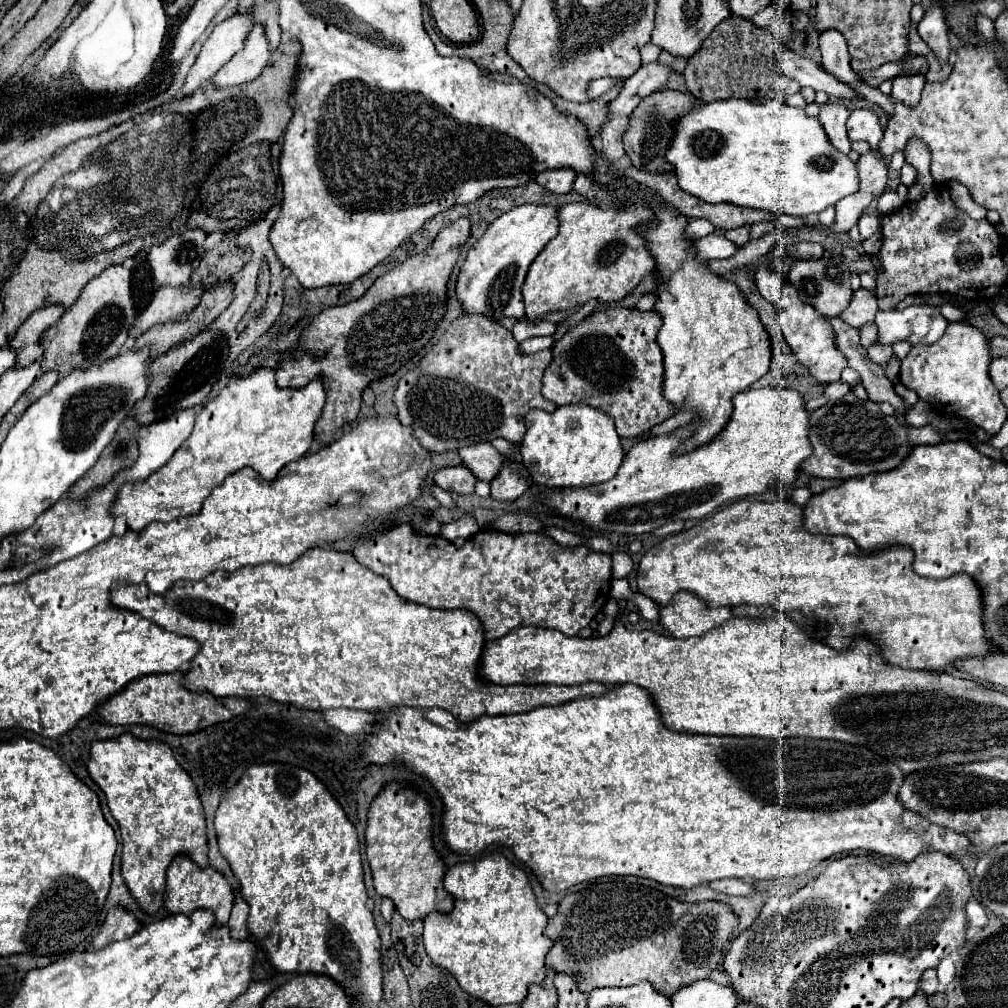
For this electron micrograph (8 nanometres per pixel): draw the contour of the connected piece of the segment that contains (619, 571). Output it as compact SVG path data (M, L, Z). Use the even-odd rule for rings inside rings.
M613 553L612 563L612 577L615 579L625 579L633 571L633 561L627 553Z

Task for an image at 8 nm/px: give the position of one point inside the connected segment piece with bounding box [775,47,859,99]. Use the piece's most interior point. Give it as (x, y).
(807, 73)

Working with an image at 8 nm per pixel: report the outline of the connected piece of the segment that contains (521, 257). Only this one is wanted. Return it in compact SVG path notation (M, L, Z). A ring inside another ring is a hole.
M521 205L497 217L481 241L469 251L457 277L457 297L465 313L481 313L499 321L503 317L521 319L523 283L531 261L559 233L559 207L553 205Z

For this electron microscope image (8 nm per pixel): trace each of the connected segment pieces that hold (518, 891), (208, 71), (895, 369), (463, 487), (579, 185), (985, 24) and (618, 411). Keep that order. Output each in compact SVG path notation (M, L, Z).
M495 851L475 861L463 861L449 867L445 873L445 889L455 897L455 907L451 913L433 911L425 917L425 951L437 965L443 965L447 971L451 971L463 991L471 993L473 997L479 997L493 1007L521 1003L527 995L527 987L543 981L547 975L549 967L545 963L545 955L553 945L553 941L545 937L549 917L537 905L527 873L513 863L503 863L501 853Z
M233 15L227 21L219 23L213 33L207 37L207 41L203 43L183 87L181 87L181 95L187 97L193 91L197 91L207 79L211 79L241 47L243 41L249 33L249 29L253 27L251 15L243 17L243 15Z
M892 356L887 366L885 367L885 374L893 384L898 383L899 381L900 366L901 361L897 359L895 356Z
M463 465L457 467L445 467L439 469L435 473L435 483L449 491L449 493L457 493L457 495L473 495L475 493L475 483L477 477Z
M579 173L577 179L575 179L575 185L573 185L573 189L577 193L581 193L583 197L589 197L593 193L593 187L595 187L593 175L585 175L585 173Z
M977 15L977 31L979 31L987 41L995 39L995 27L993 27L993 21L991 21L989 17L985 17L985 15Z
M605 307L569 329L563 339L553 347L553 361L545 369L543 379L543 397L555 405L587 403L603 413L607 413L617 427L619 437L633 439L651 431L661 421L673 415L673 407L661 395L661 377L663 377L663 355L656 342L657 331L663 325L657 311L639 311L625 307Z

